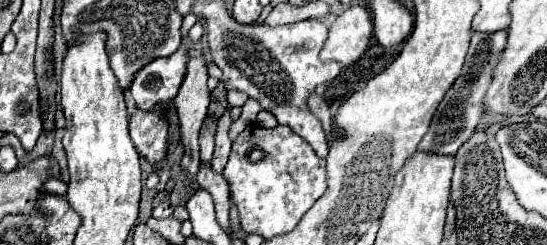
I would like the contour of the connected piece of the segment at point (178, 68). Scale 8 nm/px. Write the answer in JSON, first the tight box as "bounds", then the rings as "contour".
{"bounds":[129,45,187,111],"contour":[[[181,45],[171,57],[153,59],[141,71],[135,73],[129,93],[133,95],[139,109],[153,109],[159,105],[163,111],[169,109],[171,99],[179,91],[187,69],[187,47]]]}

